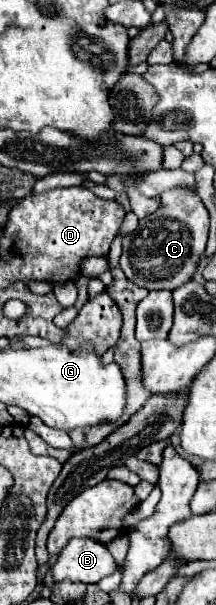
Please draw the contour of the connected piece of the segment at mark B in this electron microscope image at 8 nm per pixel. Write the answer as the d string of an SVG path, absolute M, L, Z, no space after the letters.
M73 538L53 566L53 580L69 578L71 582L99 582L117 570L117 562L107 544L93 538Z

